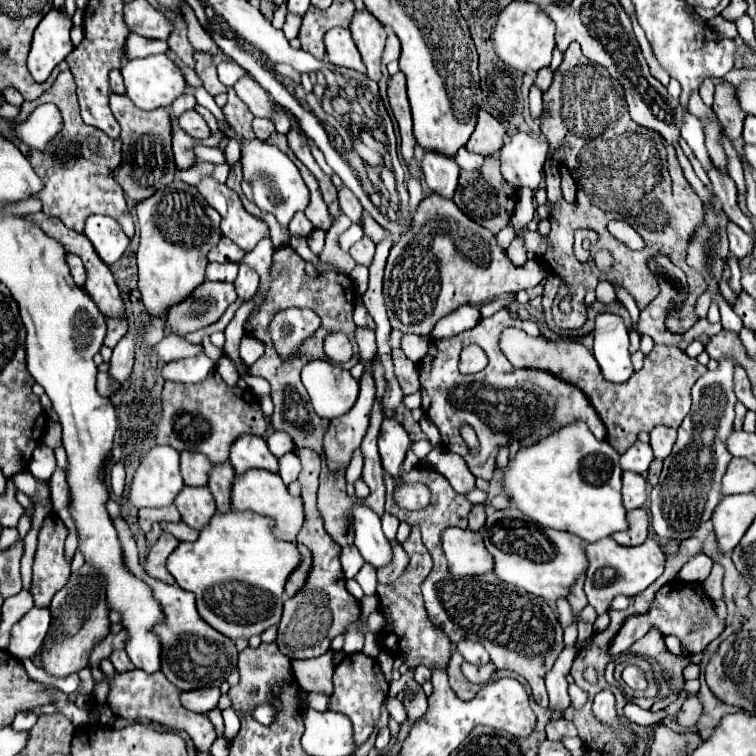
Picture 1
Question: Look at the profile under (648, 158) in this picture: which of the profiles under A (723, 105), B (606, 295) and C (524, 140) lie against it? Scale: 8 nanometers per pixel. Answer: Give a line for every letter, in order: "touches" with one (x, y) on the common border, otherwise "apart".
A: apart
B: touches (605, 280)
C: touches (548, 149)

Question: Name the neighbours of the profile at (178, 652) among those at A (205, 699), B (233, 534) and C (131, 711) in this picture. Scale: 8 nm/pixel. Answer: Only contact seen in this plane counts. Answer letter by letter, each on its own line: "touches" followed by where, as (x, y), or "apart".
A: touches (199, 688)
B: touches (199, 613)
C: touches (169, 680)

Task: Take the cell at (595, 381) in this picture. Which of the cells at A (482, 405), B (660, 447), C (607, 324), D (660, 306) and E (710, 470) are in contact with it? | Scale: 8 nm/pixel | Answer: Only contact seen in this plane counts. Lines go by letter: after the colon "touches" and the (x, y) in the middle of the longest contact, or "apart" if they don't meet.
A: touches (549, 372)
B: touches (664, 425)
C: touches (603, 375)
D: touches (669, 345)
E: touches (690, 399)

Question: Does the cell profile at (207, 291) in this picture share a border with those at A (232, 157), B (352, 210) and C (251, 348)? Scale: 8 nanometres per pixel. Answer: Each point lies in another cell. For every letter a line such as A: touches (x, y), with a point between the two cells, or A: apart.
A: apart
B: apart
C: apart

